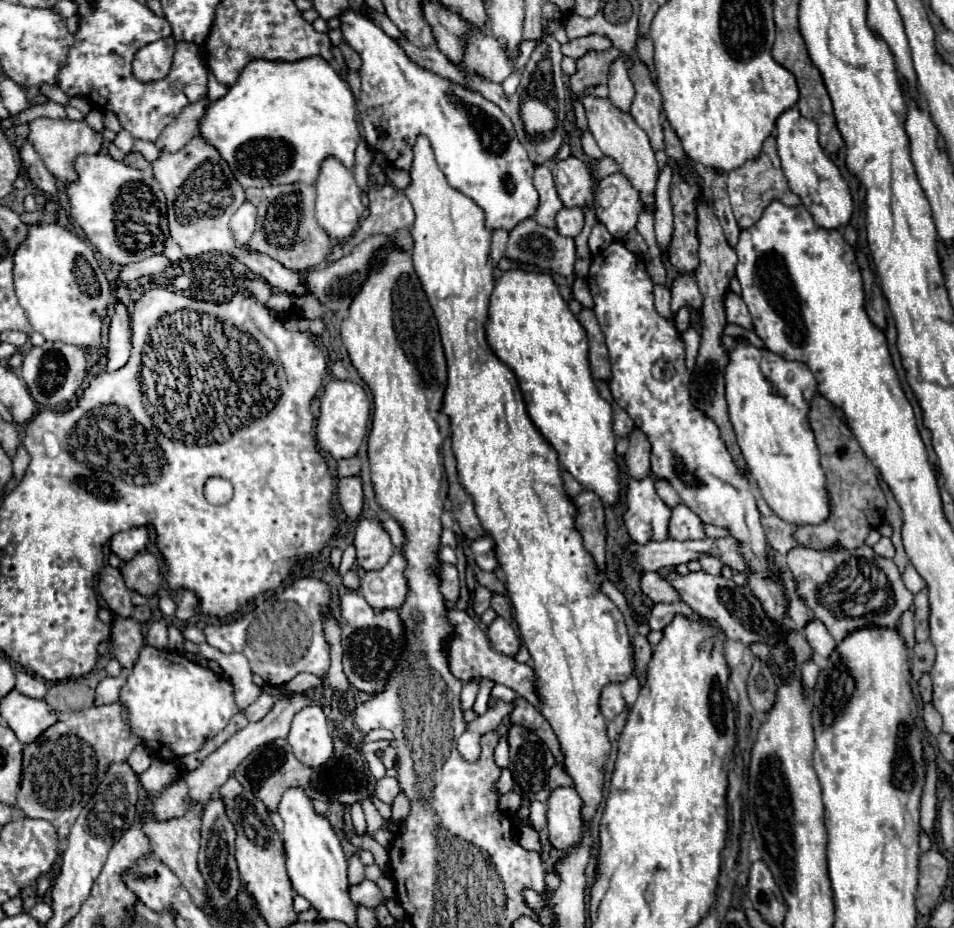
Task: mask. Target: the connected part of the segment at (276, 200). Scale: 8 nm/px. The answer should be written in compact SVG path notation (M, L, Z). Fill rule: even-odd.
M285 184L269 188L247 188L245 196L257 206L257 230L249 248L271 256L289 270L303 272L323 266L331 254L331 238L315 222L315 188L307 184Z

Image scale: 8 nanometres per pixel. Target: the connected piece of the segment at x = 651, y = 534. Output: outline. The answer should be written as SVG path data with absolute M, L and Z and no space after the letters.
M645 476L641 480L631 480L629 482L629 492L627 492L627 512L625 512L625 526L629 530L631 542L635 544L647 544L649 540L661 542L669 538L667 526L669 526L669 516L671 508L659 498L655 490L655 476Z

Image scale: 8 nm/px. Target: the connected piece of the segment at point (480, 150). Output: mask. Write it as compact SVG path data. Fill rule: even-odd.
M351 10L341 14L341 30L343 38L363 60L357 106L359 122L365 128L365 142L373 152L383 154L391 166L409 172L415 138L425 134L449 186L469 196L485 212L485 226L489 230L513 230L521 220L535 216L539 202L533 186L535 166L517 140L513 122L497 104L475 90L421 68L405 54L397 40Z

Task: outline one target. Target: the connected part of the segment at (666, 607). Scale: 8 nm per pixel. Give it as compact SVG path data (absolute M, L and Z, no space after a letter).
M675 602L675 604L655 604L651 608L651 614L649 614L649 626L651 630L663 630L671 624L673 616L695 616L693 610L685 604L685 602Z

